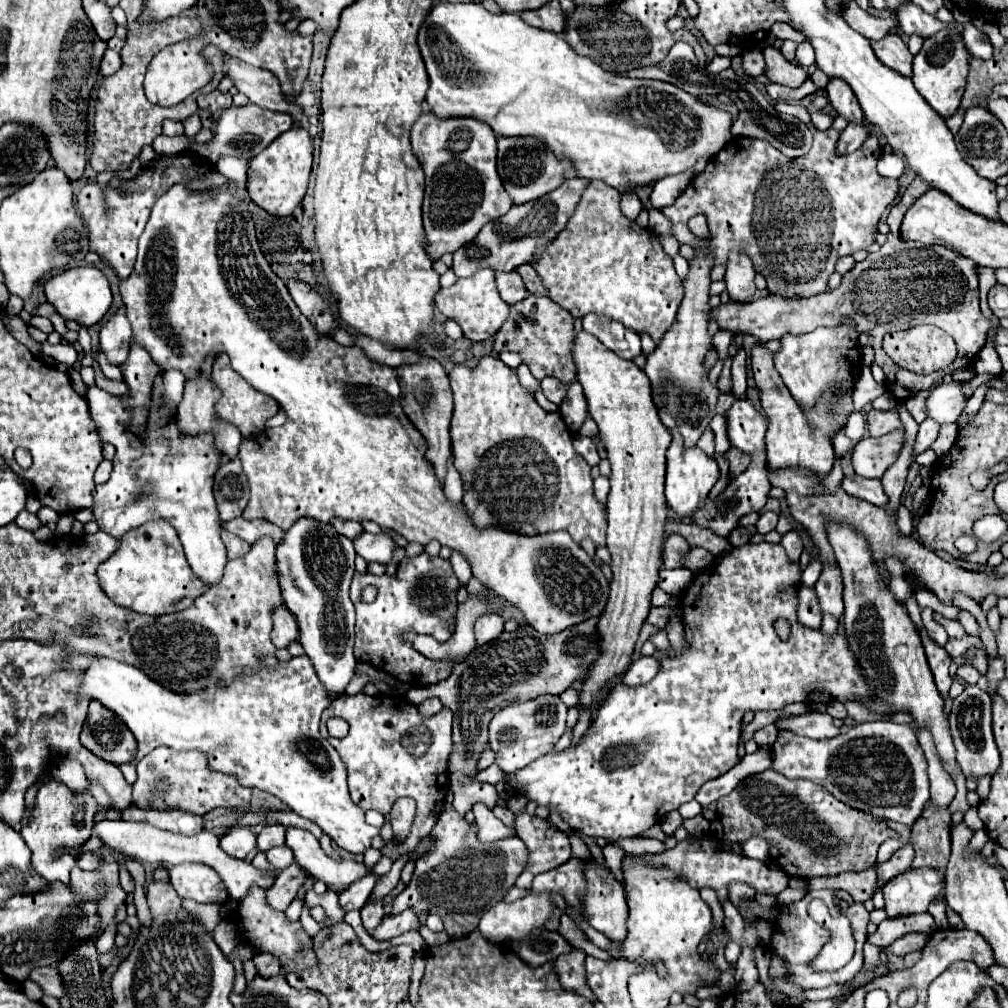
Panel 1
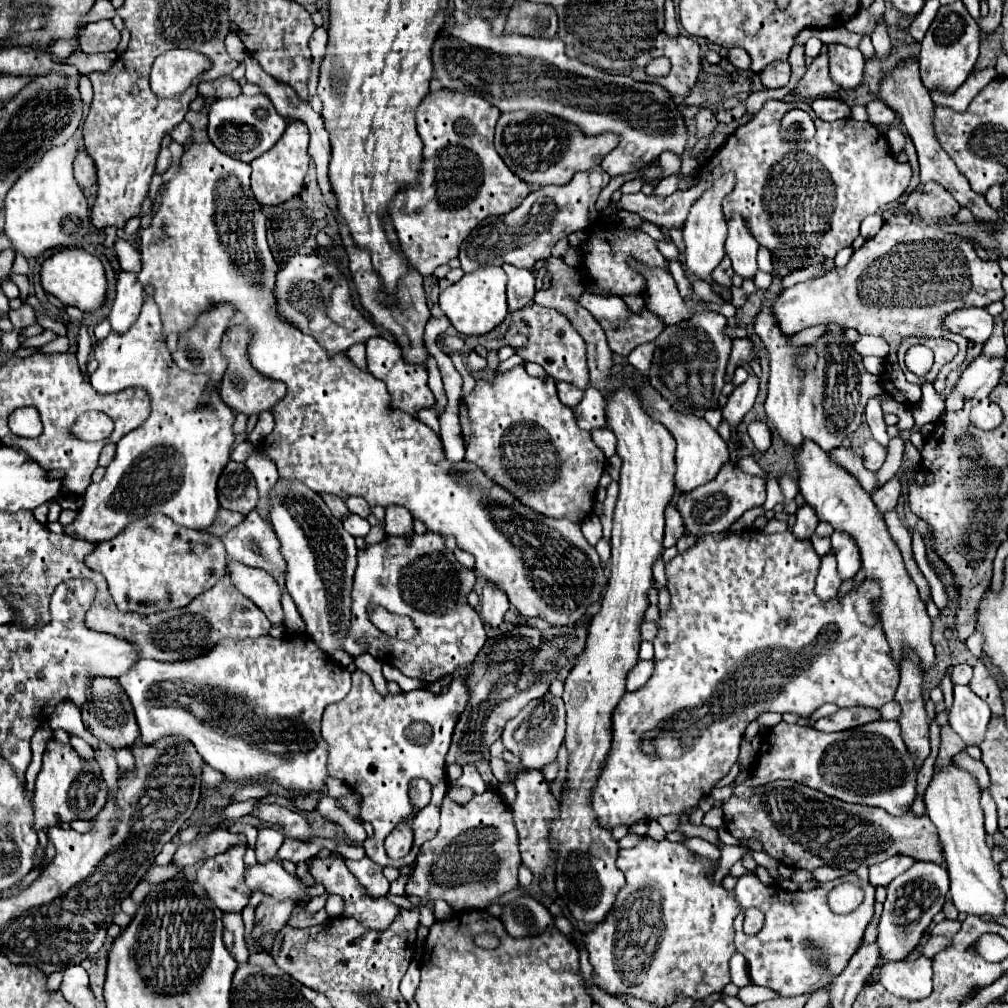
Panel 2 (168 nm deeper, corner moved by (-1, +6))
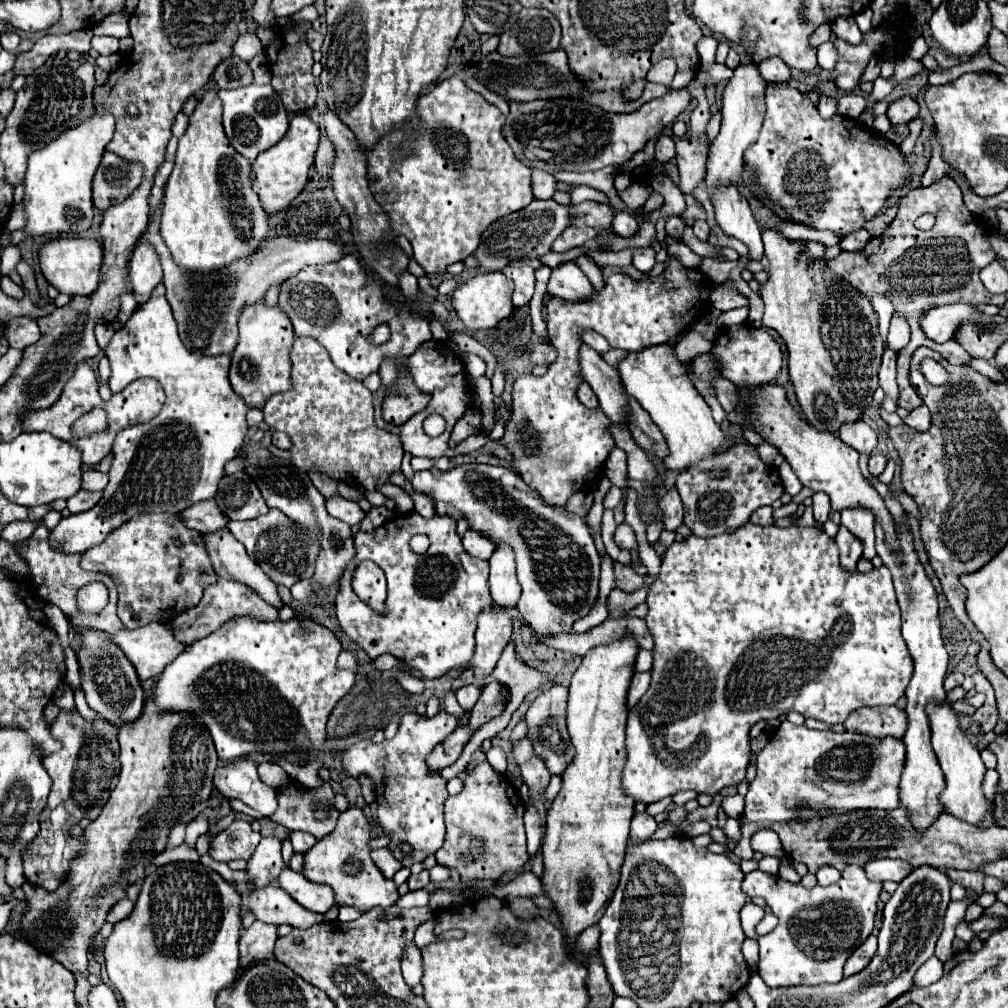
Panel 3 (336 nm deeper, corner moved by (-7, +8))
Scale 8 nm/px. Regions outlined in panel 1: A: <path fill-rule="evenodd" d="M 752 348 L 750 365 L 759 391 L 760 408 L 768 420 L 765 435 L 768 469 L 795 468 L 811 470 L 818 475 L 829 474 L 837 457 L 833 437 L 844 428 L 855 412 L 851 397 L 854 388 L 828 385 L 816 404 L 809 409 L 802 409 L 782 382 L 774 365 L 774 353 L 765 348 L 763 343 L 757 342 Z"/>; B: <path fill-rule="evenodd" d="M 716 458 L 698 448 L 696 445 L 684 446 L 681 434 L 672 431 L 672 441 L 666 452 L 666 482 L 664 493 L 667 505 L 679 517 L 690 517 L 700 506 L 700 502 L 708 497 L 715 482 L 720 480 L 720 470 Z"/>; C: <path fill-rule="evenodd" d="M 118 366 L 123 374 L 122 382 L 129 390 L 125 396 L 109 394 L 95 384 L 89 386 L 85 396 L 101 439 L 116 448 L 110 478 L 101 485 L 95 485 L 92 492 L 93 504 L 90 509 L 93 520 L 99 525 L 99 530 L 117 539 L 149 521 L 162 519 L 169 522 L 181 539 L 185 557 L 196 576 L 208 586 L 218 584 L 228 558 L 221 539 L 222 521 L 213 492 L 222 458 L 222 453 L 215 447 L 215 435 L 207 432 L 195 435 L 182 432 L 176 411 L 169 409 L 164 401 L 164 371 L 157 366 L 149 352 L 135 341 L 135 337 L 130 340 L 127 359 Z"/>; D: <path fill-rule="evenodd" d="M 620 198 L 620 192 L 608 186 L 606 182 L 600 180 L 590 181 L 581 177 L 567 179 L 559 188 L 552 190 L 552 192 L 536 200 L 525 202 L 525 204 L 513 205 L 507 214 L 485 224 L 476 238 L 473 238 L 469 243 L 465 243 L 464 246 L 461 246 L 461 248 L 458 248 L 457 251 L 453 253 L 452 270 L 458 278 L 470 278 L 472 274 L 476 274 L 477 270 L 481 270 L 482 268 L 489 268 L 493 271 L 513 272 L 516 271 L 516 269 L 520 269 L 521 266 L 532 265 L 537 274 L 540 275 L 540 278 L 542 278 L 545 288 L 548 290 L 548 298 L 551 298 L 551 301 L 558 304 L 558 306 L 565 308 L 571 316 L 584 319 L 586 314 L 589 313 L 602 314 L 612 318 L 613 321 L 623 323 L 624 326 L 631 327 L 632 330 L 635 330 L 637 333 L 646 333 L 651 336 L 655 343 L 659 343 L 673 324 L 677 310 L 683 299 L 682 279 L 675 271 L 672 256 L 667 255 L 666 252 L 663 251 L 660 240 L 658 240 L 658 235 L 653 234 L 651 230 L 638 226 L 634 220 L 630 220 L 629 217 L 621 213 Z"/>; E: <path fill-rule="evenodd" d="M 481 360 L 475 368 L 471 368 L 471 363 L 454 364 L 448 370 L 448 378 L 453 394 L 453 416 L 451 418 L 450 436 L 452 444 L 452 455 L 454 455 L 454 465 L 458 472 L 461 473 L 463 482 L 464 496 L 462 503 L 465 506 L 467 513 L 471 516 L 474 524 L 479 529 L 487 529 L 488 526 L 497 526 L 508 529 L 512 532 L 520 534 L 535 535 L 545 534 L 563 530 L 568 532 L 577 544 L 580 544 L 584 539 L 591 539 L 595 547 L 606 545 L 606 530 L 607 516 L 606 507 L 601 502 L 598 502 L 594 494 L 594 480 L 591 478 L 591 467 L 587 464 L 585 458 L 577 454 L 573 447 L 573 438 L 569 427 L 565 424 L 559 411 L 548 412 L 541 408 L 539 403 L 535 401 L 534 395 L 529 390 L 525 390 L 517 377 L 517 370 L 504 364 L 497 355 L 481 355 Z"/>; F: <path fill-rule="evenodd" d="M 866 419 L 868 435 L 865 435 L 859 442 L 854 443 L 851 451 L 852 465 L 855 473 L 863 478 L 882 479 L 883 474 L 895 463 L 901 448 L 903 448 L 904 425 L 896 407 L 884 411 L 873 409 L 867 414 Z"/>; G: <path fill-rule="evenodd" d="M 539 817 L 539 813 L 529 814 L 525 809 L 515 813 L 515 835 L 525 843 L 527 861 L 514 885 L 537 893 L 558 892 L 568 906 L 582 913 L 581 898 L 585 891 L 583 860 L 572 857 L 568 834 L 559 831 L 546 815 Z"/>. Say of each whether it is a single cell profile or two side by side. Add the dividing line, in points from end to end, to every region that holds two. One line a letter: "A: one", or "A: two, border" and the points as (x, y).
A: one
B: one
C: one
D: two, border (590, 181), (567, 224), (540, 252), (534, 265)
E: one
F: two, border (903, 429), (893, 429), (878, 437), (867, 435)
G: two, border (572, 857), (555, 868), (539, 873), (532, 880), (530, 889)

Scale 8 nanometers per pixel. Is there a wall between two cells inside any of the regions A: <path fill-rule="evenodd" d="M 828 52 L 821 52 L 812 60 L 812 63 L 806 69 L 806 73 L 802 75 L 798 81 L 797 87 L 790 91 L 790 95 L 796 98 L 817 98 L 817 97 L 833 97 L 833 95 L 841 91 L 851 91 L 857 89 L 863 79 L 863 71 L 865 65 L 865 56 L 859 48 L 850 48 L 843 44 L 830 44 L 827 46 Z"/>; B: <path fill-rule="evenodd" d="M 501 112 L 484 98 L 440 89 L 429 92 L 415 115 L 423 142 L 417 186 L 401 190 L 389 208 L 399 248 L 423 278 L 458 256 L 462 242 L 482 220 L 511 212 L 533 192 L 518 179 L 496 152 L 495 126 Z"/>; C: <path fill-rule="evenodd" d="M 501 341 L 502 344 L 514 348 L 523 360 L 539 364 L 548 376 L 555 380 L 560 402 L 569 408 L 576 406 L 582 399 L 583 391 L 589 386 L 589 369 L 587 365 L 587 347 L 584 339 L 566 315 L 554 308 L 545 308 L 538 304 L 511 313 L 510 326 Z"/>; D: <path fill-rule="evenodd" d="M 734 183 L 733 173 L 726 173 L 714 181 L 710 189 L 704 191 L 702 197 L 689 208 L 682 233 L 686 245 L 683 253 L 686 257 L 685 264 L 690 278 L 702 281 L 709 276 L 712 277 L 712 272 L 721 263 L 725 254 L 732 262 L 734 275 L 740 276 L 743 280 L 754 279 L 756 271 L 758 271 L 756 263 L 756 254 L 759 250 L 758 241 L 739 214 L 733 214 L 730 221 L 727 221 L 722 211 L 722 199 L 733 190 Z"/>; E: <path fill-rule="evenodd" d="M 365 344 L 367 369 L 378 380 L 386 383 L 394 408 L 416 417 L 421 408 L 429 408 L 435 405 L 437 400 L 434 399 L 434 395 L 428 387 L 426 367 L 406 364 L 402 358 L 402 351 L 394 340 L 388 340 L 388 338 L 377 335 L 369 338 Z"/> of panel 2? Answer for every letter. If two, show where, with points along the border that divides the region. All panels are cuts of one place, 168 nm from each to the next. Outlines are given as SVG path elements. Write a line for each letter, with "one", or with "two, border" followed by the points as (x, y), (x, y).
A: two, border (827, 52), (829, 78), (840, 89)
B: one
C: two, border (555, 381), (562, 380), (572, 383), (582, 391)
D: two, border (727, 221), (727, 232), (724, 240), (725, 253)
E: one

